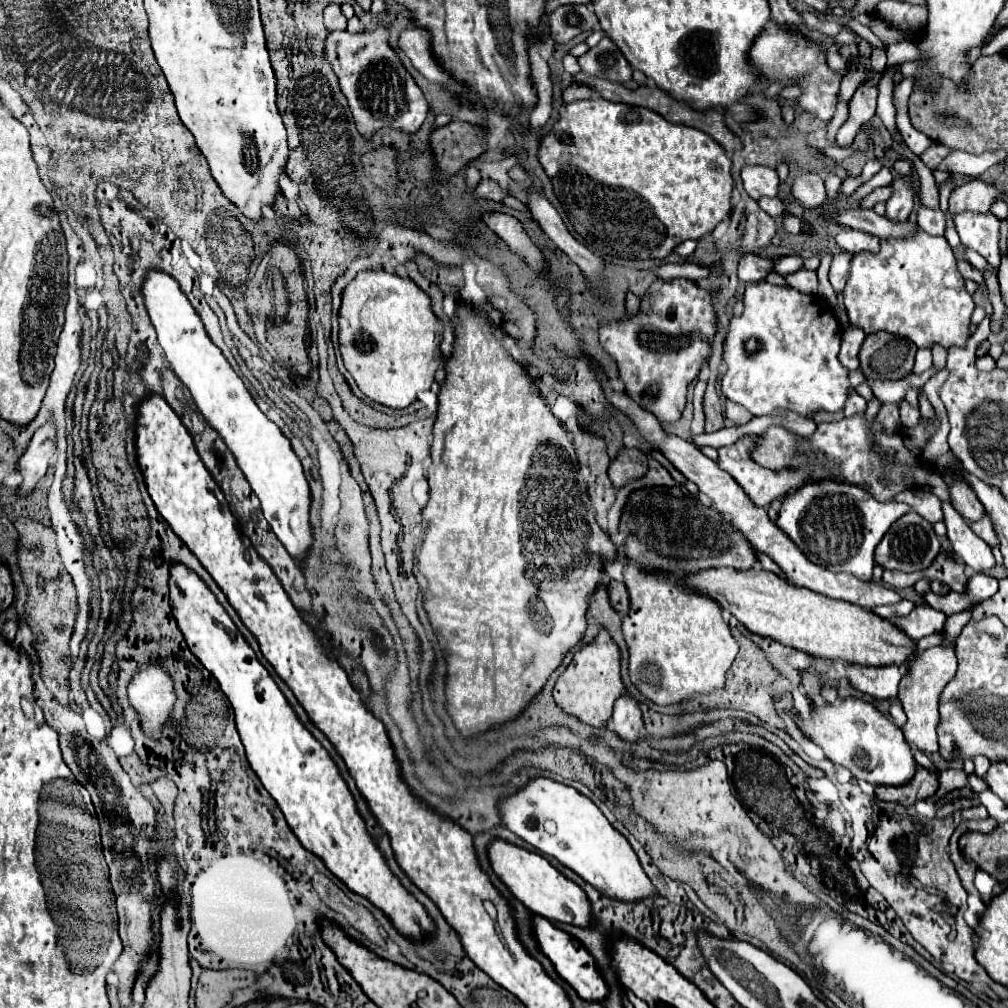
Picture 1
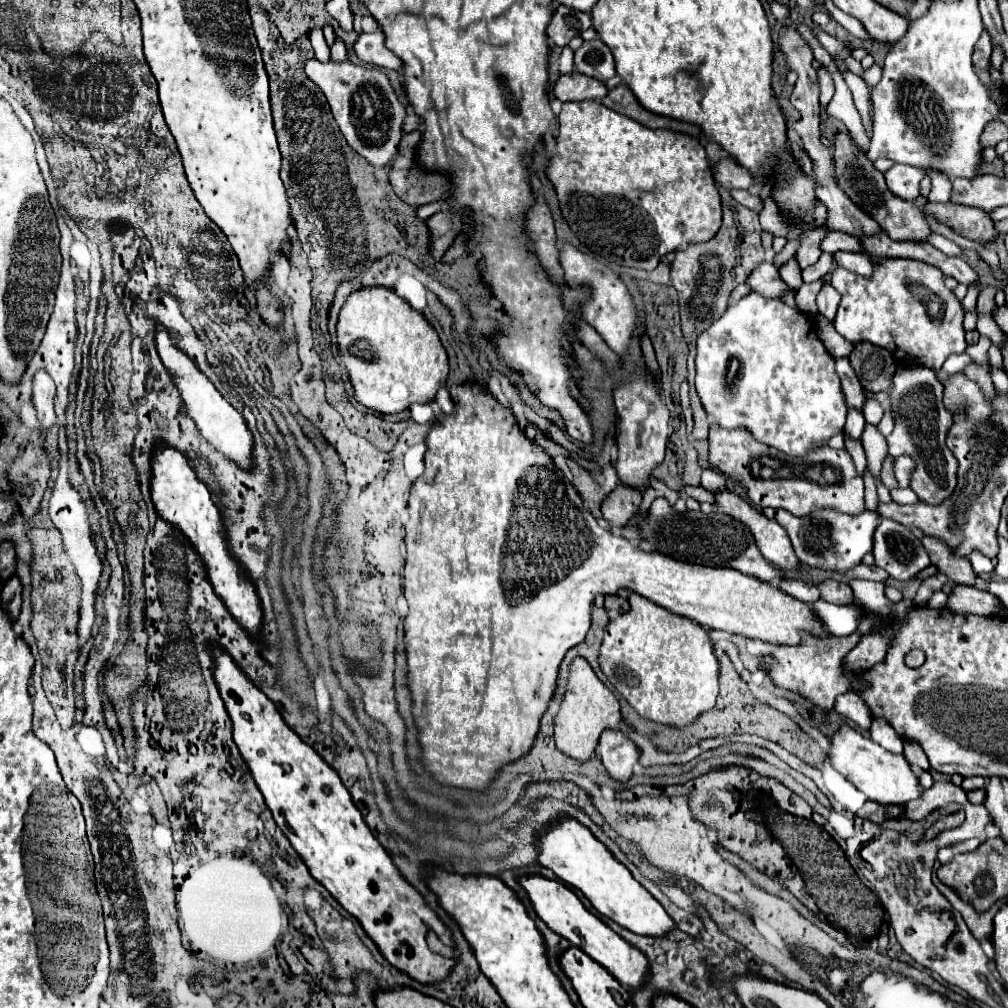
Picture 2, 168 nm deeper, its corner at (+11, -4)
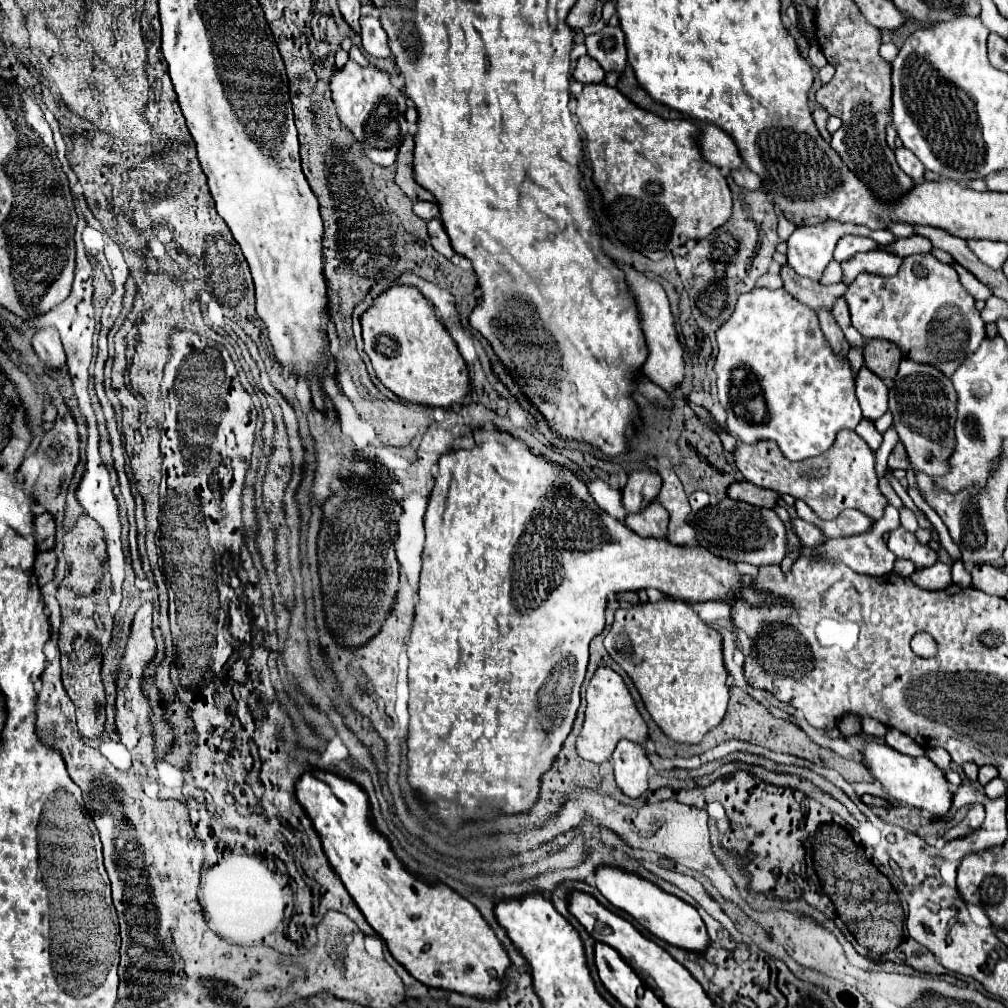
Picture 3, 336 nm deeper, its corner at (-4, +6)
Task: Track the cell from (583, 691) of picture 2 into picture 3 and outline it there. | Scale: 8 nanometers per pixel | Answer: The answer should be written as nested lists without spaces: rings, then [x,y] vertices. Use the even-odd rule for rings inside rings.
[[[599,667],[587,687],[585,723],[577,737],[577,753],[579,753],[579,757],[583,757],[587,761],[603,763],[611,757],[619,739],[629,739],[635,743],[645,741],[647,723],[643,721],[641,713],[637,711],[637,705],[627,689],[623,677],[619,673],[615,673],[611,667]]]

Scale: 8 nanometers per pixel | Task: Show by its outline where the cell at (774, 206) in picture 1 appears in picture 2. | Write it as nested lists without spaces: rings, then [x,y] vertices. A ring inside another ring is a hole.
[[[732,189],[730,195],[732,195],[740,205],[744,205],[744,207],[748,207],[748,209],[756,209],[756,211],[762,209],[762,201],[760,201],[756,195],[752,195],[752,193],[744,191],[744,189]]]

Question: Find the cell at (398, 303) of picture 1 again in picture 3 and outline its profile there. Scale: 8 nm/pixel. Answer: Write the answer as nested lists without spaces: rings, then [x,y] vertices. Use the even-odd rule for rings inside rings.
[[[393,285],[381,295],[375,297],[373,305],[361,313],[361,329],[363,329],[363,341],[365,341],[365,353],[371,359],[371,365],[375,369],[377,379],[397,397],[409,399],[413,403],[423,403],[431,407],[451,407],[453,403],[463,403],[469,387],[469,371],[467,363],[457,351],[455,341],[447,333],[445,325],[437,319],[433,313],[431,303],[409,285]]]

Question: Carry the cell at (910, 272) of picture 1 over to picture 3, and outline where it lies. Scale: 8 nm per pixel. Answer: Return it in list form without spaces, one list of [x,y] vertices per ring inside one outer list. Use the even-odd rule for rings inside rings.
[[[933,253],[905,257],[903,265],[899,267],[899,273],[893,277],[861,273],[849,285],[845,299],[849,303],[851,323],[865,339],[875,337],[875,339],[893,341],[901,347],[903,357],[919,361],[919,363],[935,365],[947,377],[951,377],[953,371],[963,361],[963,357],[967,353],[973,353],[975,349],[979,349],[981,341],[985,339],[985,323],[981,321],[979,311],[975,309],[975,299],[961,285],[957,271],[951,265],[941,263]]]

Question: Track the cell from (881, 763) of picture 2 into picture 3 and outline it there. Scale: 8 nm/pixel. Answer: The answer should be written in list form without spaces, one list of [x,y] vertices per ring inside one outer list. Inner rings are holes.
[[[867,741],[863,745],[863,757],[869,763],[871,775],[885,787],[891,799],[913,805],[917,809],[927,809],[933,815],[945,815],[951,807],[951,787],[947,785],[947,779],[943,771],[927,757],[911,757],[895,751],[887,743]]]

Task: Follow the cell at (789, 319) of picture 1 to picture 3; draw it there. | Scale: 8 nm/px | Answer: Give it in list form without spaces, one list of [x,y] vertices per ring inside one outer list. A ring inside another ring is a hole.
[[[753,289],[739,297],[733,315],[717,329],[719,353],[715,359],[719,403],[727,411],[727,431],[743,443],[773,439],[783,455],[791,461],[803,461],[825,453],[835,435],[843,429],[855,429],[863,419],[855,397],[851,363],[839,357],[819,327],[817,313],[795,301],[791,293],[781,289]]]

